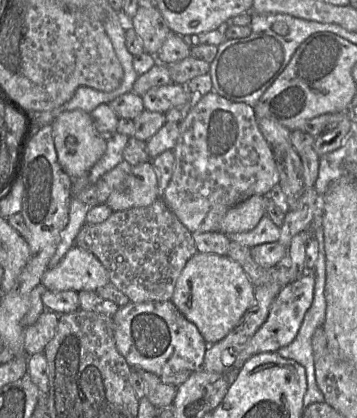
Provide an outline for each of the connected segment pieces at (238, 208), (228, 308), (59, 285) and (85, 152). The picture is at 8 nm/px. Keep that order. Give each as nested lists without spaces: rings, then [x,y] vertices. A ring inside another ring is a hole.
[[[253,195],[231,207],[223,217],[220,232],[229,235],[252,230],[265,215],[264,195]]]
[[[196,252],[177,278],[171,301],[196,325],[207,344],[225,337],[251,306],[255,287],[239,263],[226,255]]]
[[[73,245],[61,261],[42,276],[42,284],[53,292],[96,291],[108,283],[108,273],[98,258],[77,245]]]
[[[79,109],[64,111],[51,127],[58,162],[64,172],[71,178],[89,173],[106,150],[106,141],[94,130],[89,113]]]

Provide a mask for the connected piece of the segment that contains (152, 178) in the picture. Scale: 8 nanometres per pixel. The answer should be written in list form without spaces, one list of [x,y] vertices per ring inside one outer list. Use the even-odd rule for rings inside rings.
[[[151,161],[129,167],[120,185],[105,204],[113,212],[149,206],[158,199],[157,173]]]

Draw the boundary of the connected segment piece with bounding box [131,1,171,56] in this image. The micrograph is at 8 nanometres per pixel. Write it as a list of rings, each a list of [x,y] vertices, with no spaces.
[[[142,2],[131,19],[132,28],[143,41],[144,53],[156,56],[171,33],[161,12],[150,2]]]

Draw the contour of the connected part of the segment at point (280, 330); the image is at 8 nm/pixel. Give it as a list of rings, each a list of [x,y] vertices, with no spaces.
[[[306,271],[295,281],[283,286],[270,306],[266,321],[250,338],[250,340],[244,344],[244,348],[237,354],[232,365],[226,367],[225,371],[219,374],[225,377],[231,384],[248,358],[261,352],[275,352],[279,348],[290,344],[296,337],[304,315],[312,304],[314,286],[315,275],[313,271]]]

